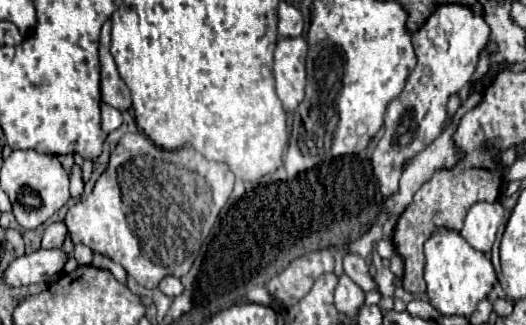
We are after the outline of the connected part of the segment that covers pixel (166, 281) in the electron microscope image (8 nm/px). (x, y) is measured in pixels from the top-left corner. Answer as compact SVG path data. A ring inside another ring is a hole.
M166 276L166 278L160 280L158 290L164 292L166 296L170 296L170 298L176 298L176 296L182 294L182 282L178 278L174 278L174 276Z

